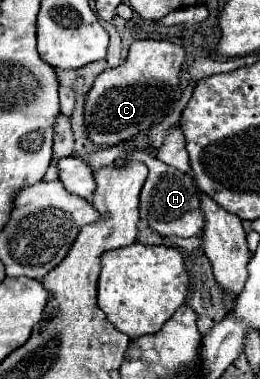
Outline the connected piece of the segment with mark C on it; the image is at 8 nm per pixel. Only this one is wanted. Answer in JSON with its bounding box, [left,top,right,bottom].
[84,41,184,147]

